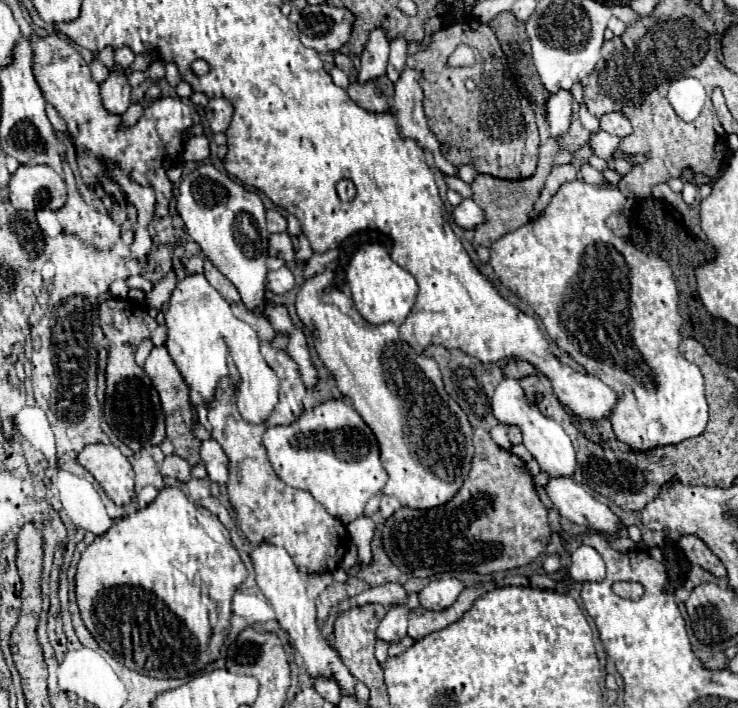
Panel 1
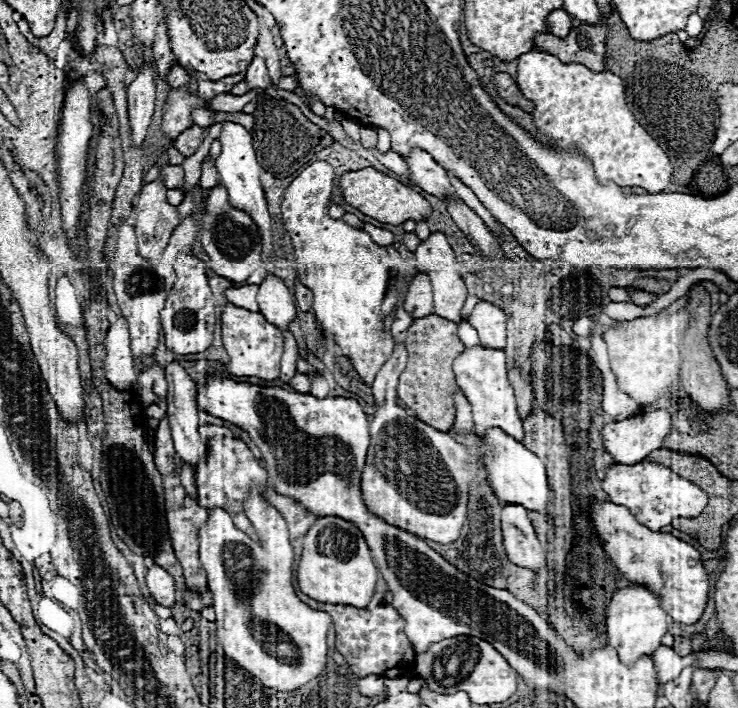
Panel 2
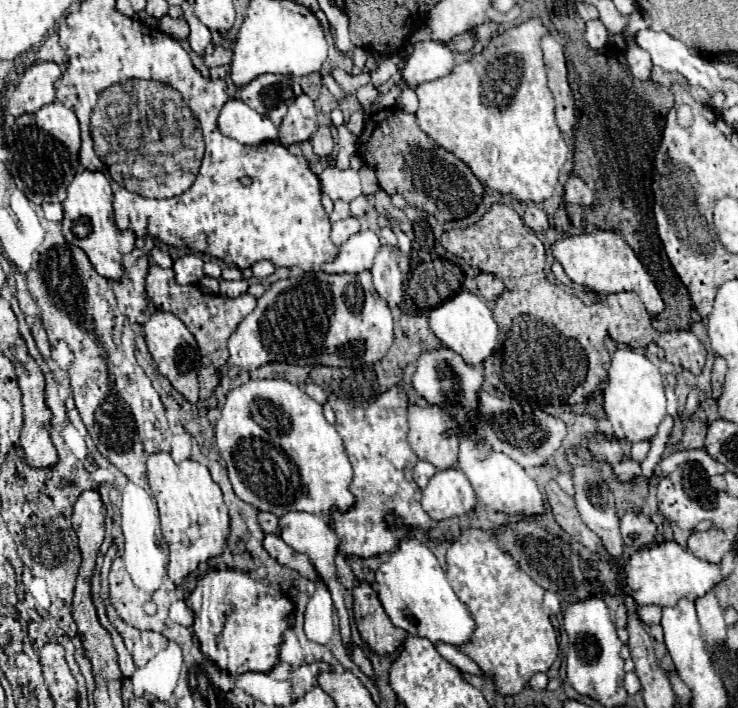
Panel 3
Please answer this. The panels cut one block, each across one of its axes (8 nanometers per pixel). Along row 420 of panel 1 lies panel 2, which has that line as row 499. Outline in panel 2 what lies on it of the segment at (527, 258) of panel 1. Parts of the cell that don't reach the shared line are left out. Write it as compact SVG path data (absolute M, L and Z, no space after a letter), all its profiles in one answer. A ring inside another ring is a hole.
M648 458L634 466L614 464L608 470L606 478L602 480L602 488L614 504L626 506L640 524L652 530L660 530L662 526L668 526L678 516L698 516L708 502L706 492L700 490L696 484L684 480L682 476L674 474L664 466L650 462Z

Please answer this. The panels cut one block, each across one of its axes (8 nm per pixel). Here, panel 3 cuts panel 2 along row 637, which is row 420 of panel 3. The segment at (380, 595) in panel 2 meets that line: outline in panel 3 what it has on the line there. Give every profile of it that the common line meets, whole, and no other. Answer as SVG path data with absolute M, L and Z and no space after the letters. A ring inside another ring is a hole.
M394 386L388 392L380 394L368 408L358 408L358 406L346 404L334 392L326 390L326 394L328 394L328 404L332 406L332 410L336 414L336 424L334 426L336 426L338 434L344 440L346 454L348 454L350 464L354 468L354 480L352 480L352 494L356 496L354 506L350 510L346 510L346 512L332 510L330 516L328 516L330 522L332 522L332 530L340 538L340 552L344 556L358 556L358 558L370 558L370 556L380 556L380 554L392 552L398 546L398 540L406 534L406 530L388 530L384 520L380 524L380 518L384 518L384 514L396 512L404 520L404 524L408 528L420 526L420 528L428 530L430 524L432 524L430 516L420 506L420 488L418 488L418 484L412 478L412 468L416 466L418 458L416 458L416 454L412 452L412 448L408 446L408 440L406 440L406 430L408 430L408 424L406 424L408 396L402 390L402 386Z

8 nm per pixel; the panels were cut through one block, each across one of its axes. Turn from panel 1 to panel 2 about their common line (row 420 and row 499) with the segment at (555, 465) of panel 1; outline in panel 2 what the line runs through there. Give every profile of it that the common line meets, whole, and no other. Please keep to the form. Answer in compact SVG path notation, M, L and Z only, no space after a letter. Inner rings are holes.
M494 428L484 438L480 438L480 454L482 454L482 462L488 470L488 484L492 486L492 490L500 502L524 504L524 508L538 512L542 516L548 516L548 518L556 516L556 502L554 502L552 488L548 484L546 466L522 442L500 432L500 428Z

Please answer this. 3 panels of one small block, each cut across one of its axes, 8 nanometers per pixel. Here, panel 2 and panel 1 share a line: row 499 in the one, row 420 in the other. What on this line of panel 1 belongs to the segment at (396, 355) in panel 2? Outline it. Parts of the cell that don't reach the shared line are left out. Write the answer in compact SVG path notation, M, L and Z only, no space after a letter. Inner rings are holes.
M324 270L322 274L316 274L312 276L310 280L304 282L304 286L300 288L298 292L298 298L296 298L296 312L298 312L298 318L302 320L302 324L312 332L312 338L314 338L314 350L318 354L318 358L322 360L322 364L326 366L326 370L330 370L330 374L334 376L336 380L336 386L338 390L348 396L352 400L352 406L356 408L356 412L362 416L362 420L370 426L370 430L374 432L376 440L378 440L378 446L380 446L380 460L382 460L382 466L384 470L388 472L388 482L384 486L384 494L388 496L396 496L400 500L400 504L404 506L410 506L410 508L434 508L434 506L440 506L444 502L448 502L460 488L460 484L464 482L464 478L468 476L468 470L470 470L470 462L472 462L472 454L474 454L474 446L472 446L472 426L464 414L464 410L446 394L444 390L444 384L442 384L442 376L440 376L440 368L438 364L434 362L434 358L426 358L422 354L418 354L410 344L402 342L400 336L398 336L398 326L392 324L392 322L386 322L386 324L370 324L366 322L358 310L354 308L352 300L348 296L344 296L338 288L334 288L332 284L332 278L334 274L330 270Z

